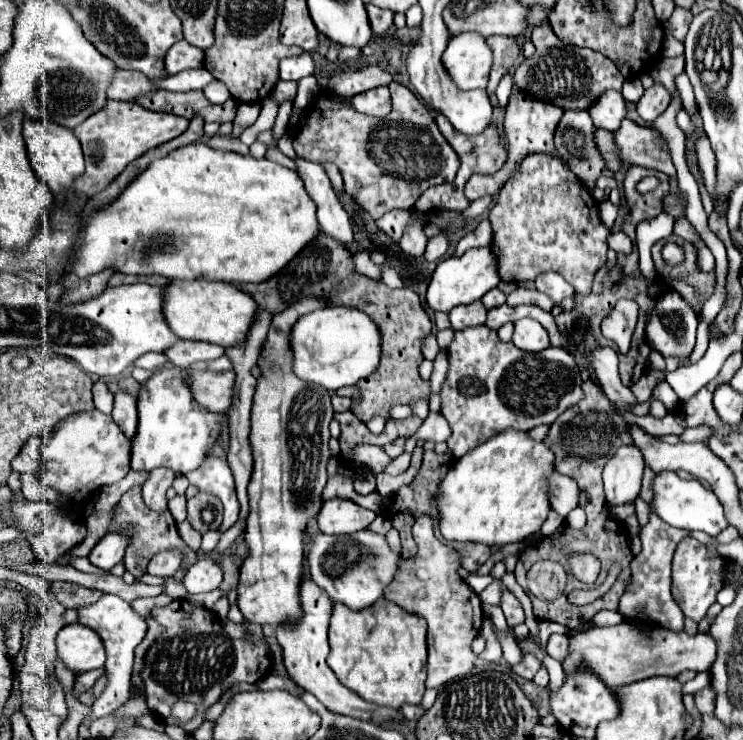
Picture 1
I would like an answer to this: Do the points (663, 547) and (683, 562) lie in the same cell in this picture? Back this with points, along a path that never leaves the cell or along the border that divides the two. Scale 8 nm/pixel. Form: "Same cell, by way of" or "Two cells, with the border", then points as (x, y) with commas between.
Two cells, with the border (685, 619), (685, 614), (672, 596), (672, 562), (678, 544), (684, 538), (690, 537)

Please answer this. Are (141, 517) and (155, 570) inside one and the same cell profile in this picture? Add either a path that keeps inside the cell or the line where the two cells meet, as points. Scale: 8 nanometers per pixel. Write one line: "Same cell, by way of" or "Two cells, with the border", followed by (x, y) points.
Two cells, with the border (147, 573), (150, 560), (158, 552), (169, 547), (177, 547), (183, 551), (185, 556), (183, 565)

